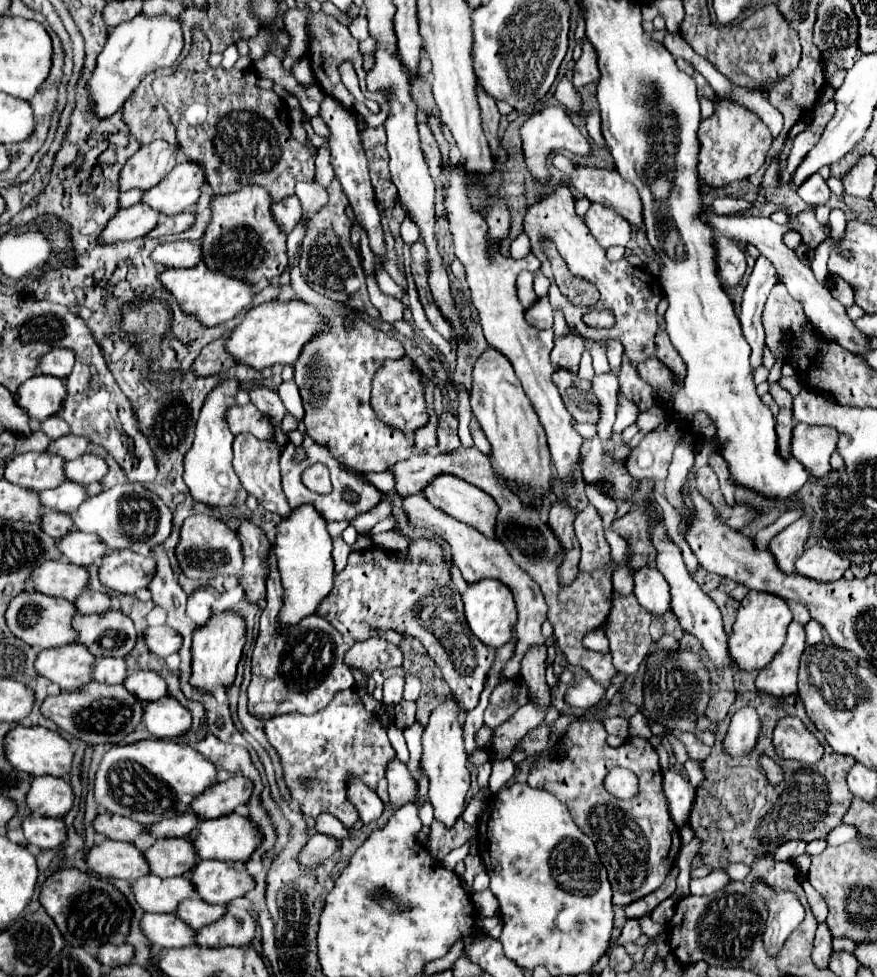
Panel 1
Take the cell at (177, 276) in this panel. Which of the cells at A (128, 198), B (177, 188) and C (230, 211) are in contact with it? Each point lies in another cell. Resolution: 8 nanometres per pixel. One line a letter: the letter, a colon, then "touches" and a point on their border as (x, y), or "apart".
A: apart
B: apart
C: touches (226, 275)

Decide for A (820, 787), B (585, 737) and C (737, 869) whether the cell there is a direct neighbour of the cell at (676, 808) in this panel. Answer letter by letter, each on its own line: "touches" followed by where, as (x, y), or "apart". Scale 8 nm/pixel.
A: touches (692, 805)
B: touches (666, 803)
C: apart

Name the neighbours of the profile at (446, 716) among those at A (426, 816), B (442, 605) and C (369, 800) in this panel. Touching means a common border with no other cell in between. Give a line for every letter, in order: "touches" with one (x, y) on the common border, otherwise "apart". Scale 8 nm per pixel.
A: touches (431, 807)
B: touches (457, 703)
C: apart

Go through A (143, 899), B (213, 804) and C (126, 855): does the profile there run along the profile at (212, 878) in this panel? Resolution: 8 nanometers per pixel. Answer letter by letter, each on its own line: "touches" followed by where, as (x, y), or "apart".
A: touches (192, 884)
B: apart
C: apart

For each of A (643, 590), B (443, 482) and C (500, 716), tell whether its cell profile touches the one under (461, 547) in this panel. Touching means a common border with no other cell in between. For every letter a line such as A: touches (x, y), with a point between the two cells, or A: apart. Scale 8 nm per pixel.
A: apart
B: touches (455, 517)
C: touches (510, 679)

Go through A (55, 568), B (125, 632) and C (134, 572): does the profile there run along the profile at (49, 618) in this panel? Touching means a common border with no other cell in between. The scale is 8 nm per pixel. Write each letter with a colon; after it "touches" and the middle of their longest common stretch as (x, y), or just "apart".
A: touches (54, 596)
B: touches (73, 627)
C: apart

